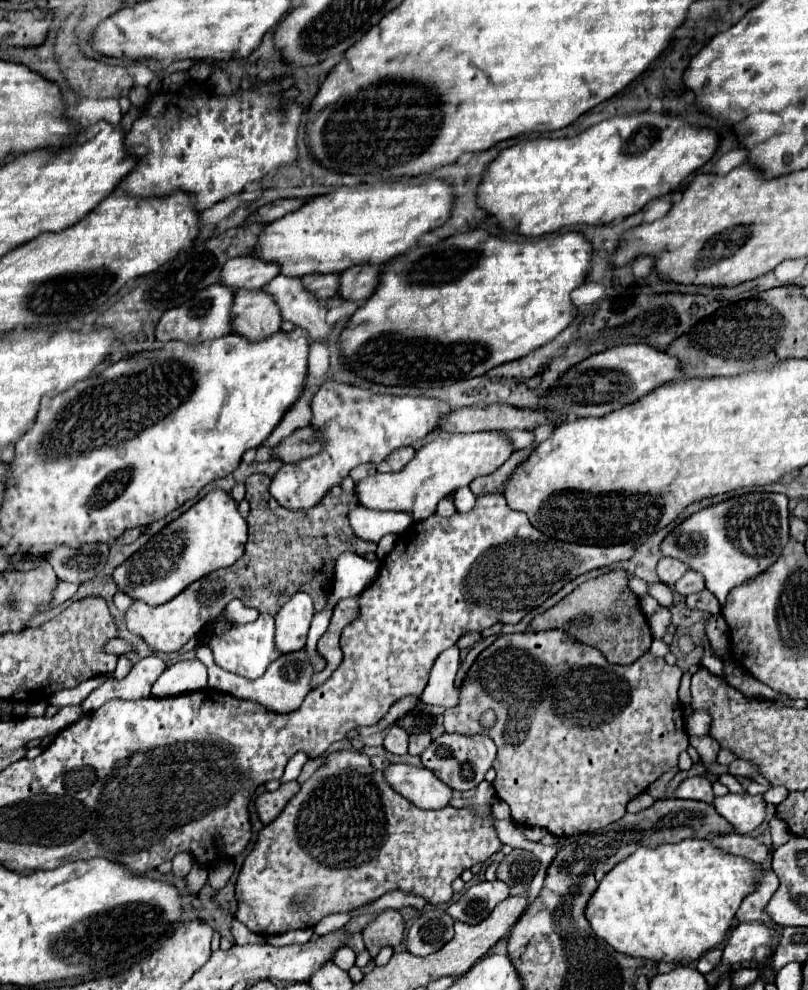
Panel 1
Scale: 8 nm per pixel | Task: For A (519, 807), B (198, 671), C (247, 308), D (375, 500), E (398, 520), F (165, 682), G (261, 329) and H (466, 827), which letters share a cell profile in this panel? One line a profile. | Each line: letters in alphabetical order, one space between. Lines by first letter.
A
B F
C G
D
E
H

